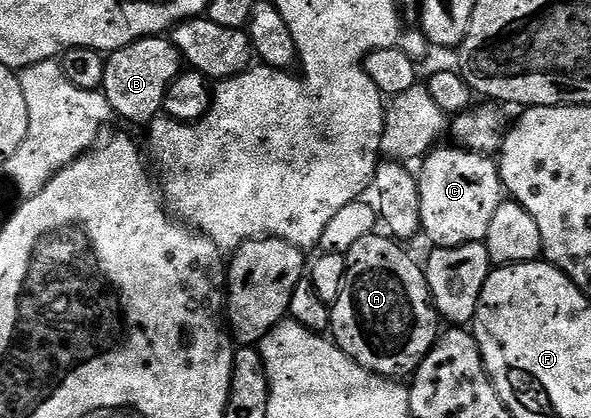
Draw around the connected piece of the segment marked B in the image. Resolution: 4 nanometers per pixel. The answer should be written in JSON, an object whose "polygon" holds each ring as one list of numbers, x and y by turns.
{"polygon":[[163,35,143,37,107,57,101,92,111,104,112,114,116,118,124,117,135,125,146,126,163,113,165,95,180,72,179,48,174,43]]}

